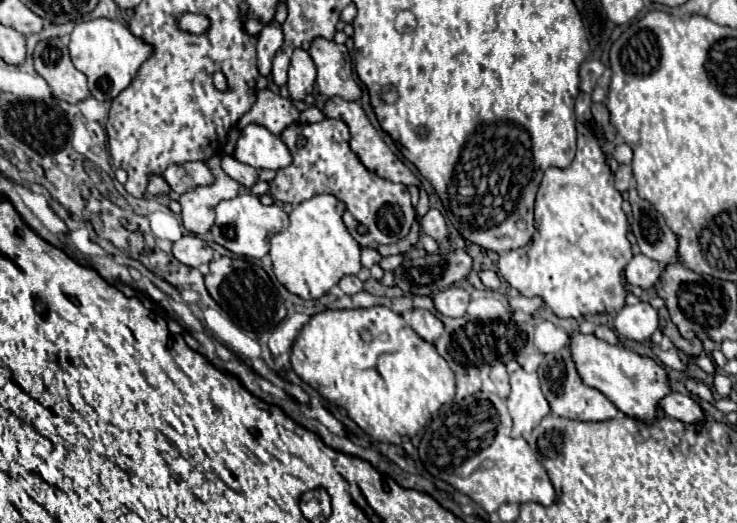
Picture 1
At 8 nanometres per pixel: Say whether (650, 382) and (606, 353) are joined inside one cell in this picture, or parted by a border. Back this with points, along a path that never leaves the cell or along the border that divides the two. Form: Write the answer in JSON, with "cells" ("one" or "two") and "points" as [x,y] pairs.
{"cells":"one","points":[[642,375]]}

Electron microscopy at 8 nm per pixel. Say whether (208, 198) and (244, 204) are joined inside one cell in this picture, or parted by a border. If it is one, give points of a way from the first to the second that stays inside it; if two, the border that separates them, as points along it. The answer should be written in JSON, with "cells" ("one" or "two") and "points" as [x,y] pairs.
{"cells":"two","points":[[208,237],[215,224],[216,206],[222,200],[229,200],[239,196],[242,190]]}

